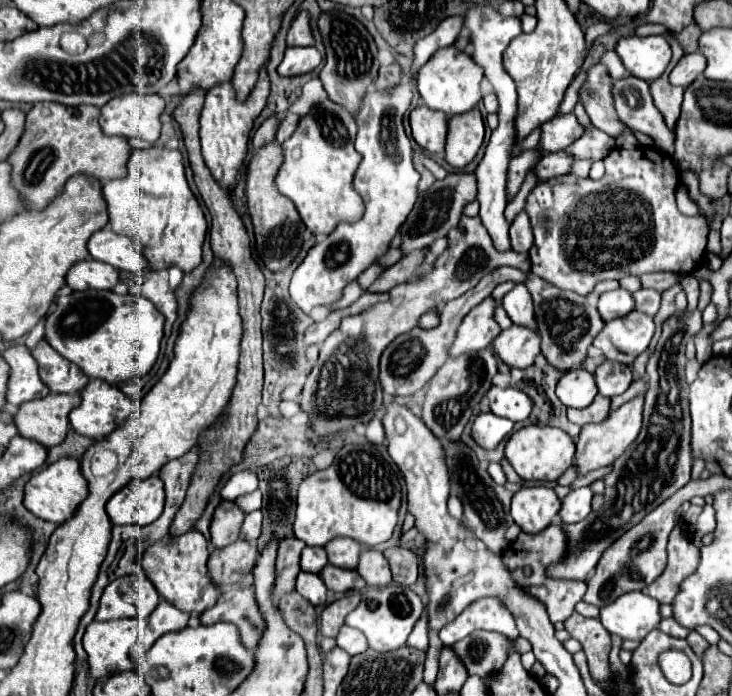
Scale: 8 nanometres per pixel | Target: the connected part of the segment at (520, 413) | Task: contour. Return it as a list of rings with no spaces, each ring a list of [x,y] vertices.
[[[492,386],[486,396],[488,396],[488,402],[490,402],[490,410],[496,416],[508,418],[512,422],[526,420],[530,410],[532,410],[530,398],[524,392],[512,388],[512,386],[508,386],[508,388]]]

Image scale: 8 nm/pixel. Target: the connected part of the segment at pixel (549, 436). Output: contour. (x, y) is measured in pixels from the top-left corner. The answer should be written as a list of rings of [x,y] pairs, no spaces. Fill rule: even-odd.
[[[524,426],[508,438],[506,460],[512,464],[512,468],[518,472],[522,480],[546,482],[558,480],[572,466],[574,450],[574,440],[564,430],[552,426]]]

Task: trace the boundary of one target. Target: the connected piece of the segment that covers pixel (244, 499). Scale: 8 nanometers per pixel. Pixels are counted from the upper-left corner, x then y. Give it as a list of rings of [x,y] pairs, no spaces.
[[[260,490],[252,492],[252,494],[246,494],[246,496],[240,496],[238,500],[238,506],[244,508],[244,512],[250,512],[250,510],[259,510],[262,507],[263,497]]]

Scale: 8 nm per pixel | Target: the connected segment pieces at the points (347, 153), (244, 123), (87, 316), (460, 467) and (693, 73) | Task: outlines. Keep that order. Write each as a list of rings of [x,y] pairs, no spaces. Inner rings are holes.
[[[326,100],[304,116],[296,132],[282,144],[284,164],[276,176],[280,194],[288,196],[306,228],[318,236],[328,236],[340,222],[358,222],[364,214],[364,204],[352,186],[360,156],[354,150],[356,122],[346,108]]]
[[[262,68],[260,72],[260,80],[256,84],[256,88],[252,90],[250,98],[246,102],[238,102],[232,82],[224,82],[218,84],[214,90],[206,92],[206,102],[204,102],[204,110],[200,116],[200,140],[202,140],[202,156],[206,166],[210,168],[214,180],[218,182],[220,188],[224,190],[234,190],[236,186],[236,176],[238,170],[242,168],[242,162],[246,158],[248,152],[248,138],[250,138],[250,130],[254,126],[254,120],[260,116],[260,112],[266,106],[266,98],[270,92],[268,86],[268,74]]]
[[[86,290],[86,292],[72,292],[70,296],[56,298],[52,310],[46,316],[46,340],[48,344],[66,360],[74,362],[88,378],[100,378],[108,384],[118,384],[132,380],[134,376],[146,376],[154,366],[160,340],[162,340],[164,316],[146,300],[144,296],[120,296],[110,290]]]
[[[446,442],[446,464],[450,470],[450,488],[452,492],[462,500],[464,504],[464,524],[496,554],[502,554],[508,546],[508,540],[504,538],[508,526],[514,524],[510,516],[510,498],[512,492],[508,492],[504,486],[494,484],[486,468],[478,462],[476,454],[462,442]]]
[[[700,52],[686,54],[670,72],[670,84],[686,88],[704,72],[704,68],[706,68],[706,58]]]

